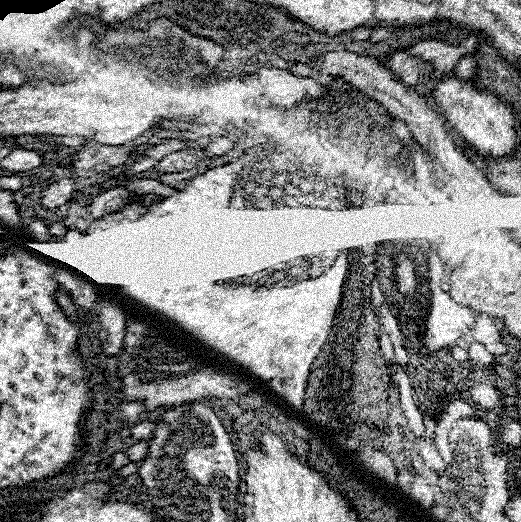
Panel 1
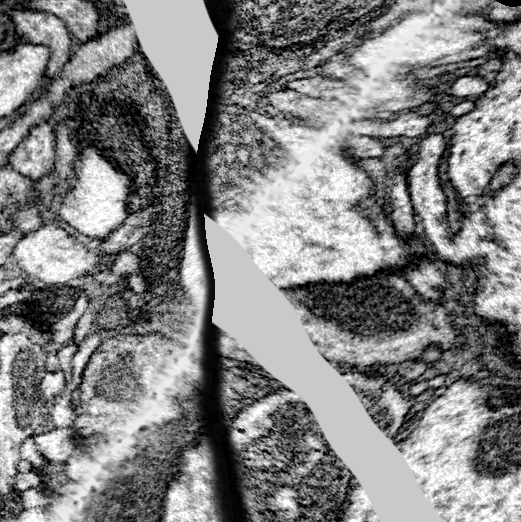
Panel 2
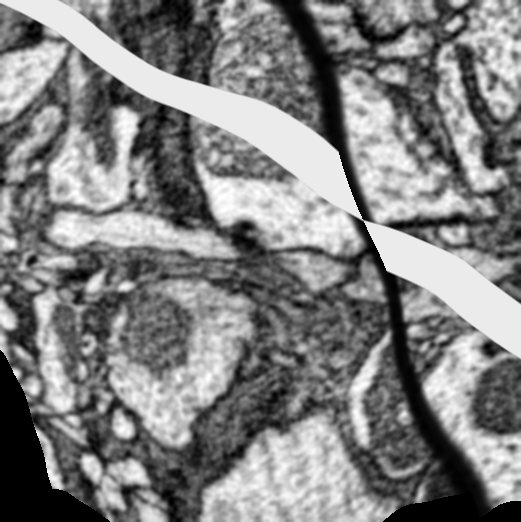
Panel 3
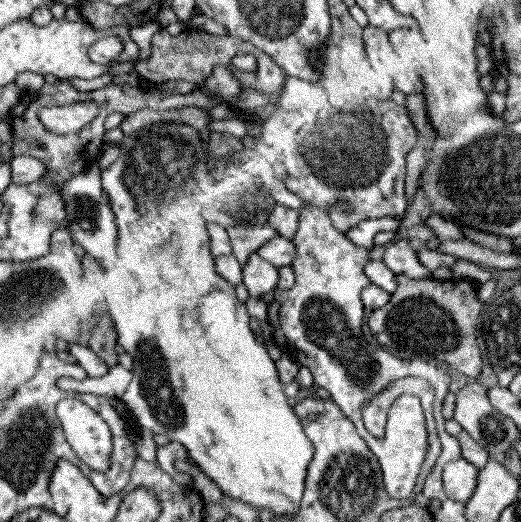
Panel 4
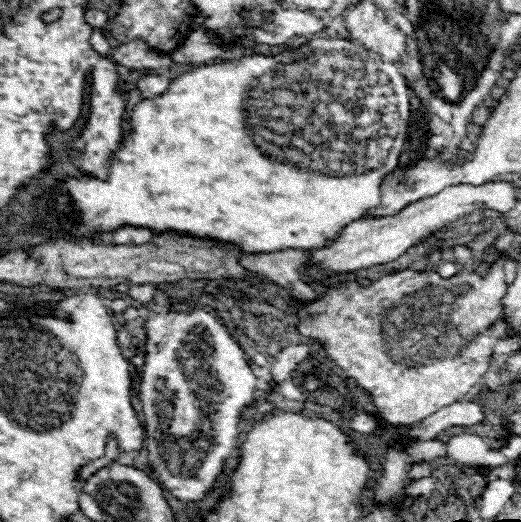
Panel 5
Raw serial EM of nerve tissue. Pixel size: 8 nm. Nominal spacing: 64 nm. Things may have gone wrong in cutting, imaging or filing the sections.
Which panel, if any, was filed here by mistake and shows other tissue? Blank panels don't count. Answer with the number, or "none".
4

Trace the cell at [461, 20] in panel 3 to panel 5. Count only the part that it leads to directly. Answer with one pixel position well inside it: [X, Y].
[97, 42]

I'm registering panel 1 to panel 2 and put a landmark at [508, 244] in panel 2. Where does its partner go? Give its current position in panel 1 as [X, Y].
[11, 324]

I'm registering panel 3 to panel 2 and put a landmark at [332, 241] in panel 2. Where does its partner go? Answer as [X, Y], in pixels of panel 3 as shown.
[366, 179]

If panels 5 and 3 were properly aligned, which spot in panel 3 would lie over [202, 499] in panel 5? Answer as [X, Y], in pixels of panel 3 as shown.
[383, 496]

